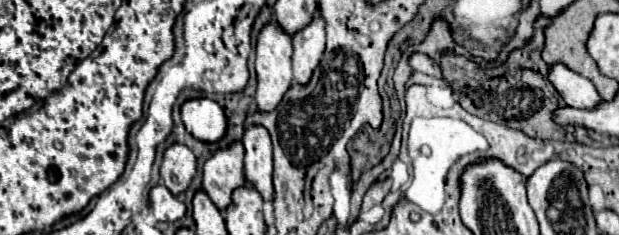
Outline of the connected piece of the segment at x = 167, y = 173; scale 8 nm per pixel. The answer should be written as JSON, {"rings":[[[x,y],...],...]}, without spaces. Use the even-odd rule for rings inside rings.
{"rings":[[[172,144],[164,150],[160,178],[174,196],[188,188],[194,174],[196,174],[196,158],[184,144]]]}

